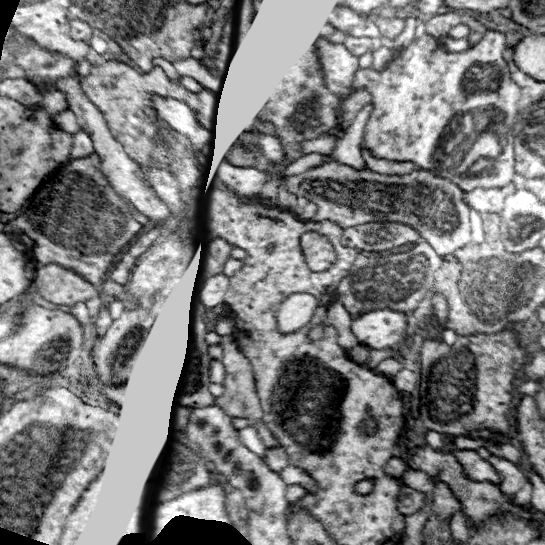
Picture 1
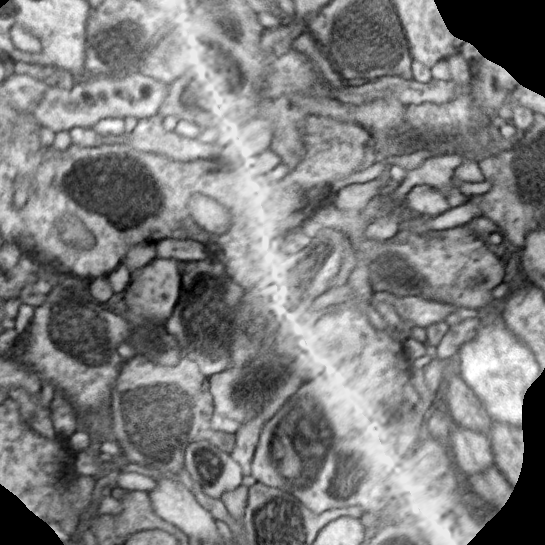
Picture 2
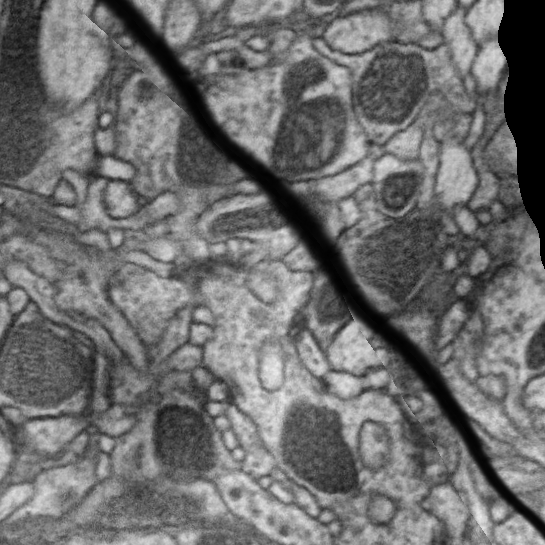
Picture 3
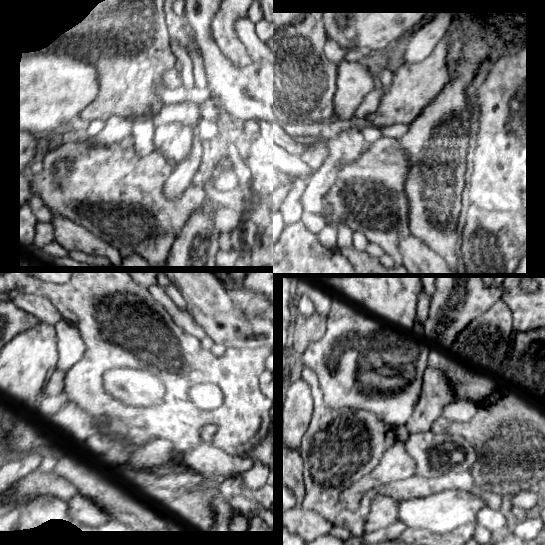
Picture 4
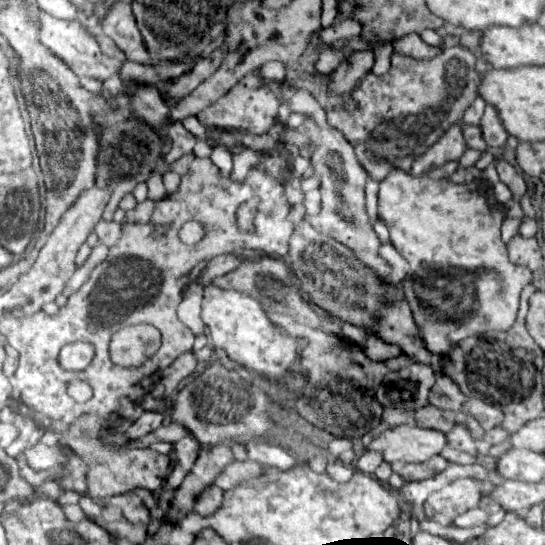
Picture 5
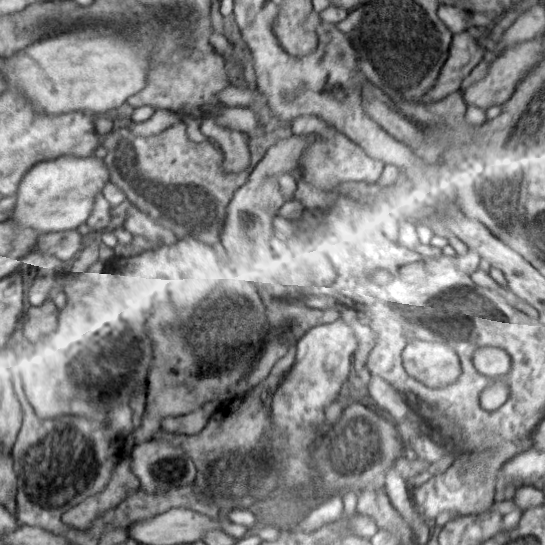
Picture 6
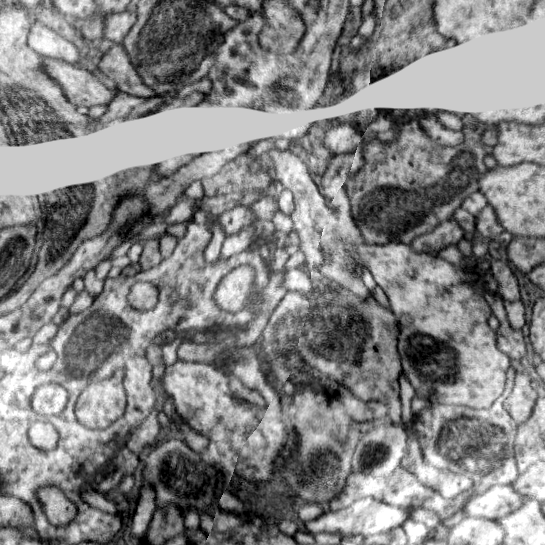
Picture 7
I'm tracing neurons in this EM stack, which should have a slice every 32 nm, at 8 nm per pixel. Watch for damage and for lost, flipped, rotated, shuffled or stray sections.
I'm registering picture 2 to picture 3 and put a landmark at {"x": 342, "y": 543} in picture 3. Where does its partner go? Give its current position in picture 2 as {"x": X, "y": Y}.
{"x": 33, "y": 128}

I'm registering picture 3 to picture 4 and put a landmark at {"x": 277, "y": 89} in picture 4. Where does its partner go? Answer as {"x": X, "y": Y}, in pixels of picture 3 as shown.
{"x": 58, "y": 351}

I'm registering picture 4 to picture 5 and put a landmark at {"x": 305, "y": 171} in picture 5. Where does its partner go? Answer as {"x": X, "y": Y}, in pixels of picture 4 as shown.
{"x": 232, "y": 246}

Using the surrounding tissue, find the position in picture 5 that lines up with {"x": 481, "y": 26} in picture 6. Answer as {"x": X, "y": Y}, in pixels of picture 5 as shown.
{"x": 101, "y": 0}

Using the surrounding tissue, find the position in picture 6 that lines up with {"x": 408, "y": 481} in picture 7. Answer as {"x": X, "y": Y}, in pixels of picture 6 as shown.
{"x": 131, "y": 502}

